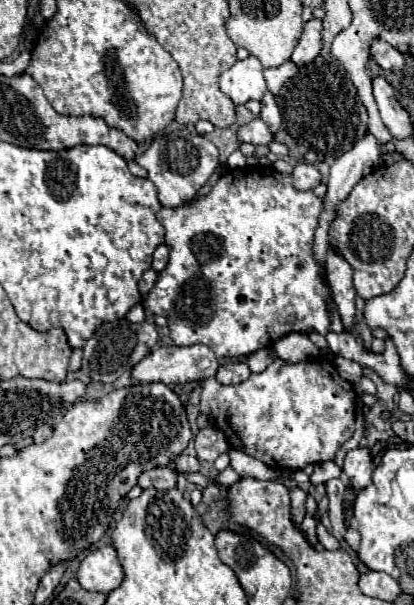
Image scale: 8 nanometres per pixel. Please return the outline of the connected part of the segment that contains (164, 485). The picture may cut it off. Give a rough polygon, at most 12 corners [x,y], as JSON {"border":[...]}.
{"border":[[166,467],[144,471],[138,477],[142,489],[172,489],[176,473]]}

